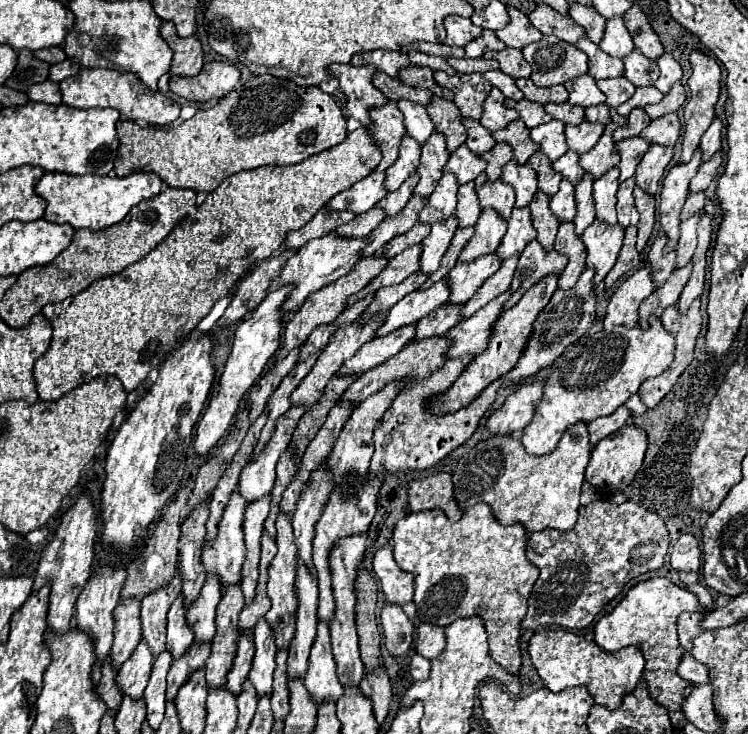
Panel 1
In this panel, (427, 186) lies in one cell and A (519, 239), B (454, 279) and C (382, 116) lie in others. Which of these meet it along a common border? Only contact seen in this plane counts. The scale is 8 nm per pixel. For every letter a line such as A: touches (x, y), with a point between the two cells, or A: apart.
A: apart
B: apart
C: apart

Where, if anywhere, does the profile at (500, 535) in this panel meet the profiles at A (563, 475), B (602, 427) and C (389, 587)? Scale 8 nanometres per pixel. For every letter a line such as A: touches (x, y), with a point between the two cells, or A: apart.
A: touches (496, 517)
B: apart
C: touches (403, 570)

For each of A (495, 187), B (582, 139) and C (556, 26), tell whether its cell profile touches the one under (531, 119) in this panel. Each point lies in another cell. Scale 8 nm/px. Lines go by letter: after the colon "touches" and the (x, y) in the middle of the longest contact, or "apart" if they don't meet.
A: apart
B: apart
C: apart

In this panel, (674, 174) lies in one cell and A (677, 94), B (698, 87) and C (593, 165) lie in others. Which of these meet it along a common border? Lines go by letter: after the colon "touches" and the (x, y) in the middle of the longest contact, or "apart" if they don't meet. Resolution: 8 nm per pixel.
A: apart
B: touches (691, 156)
C: apart

